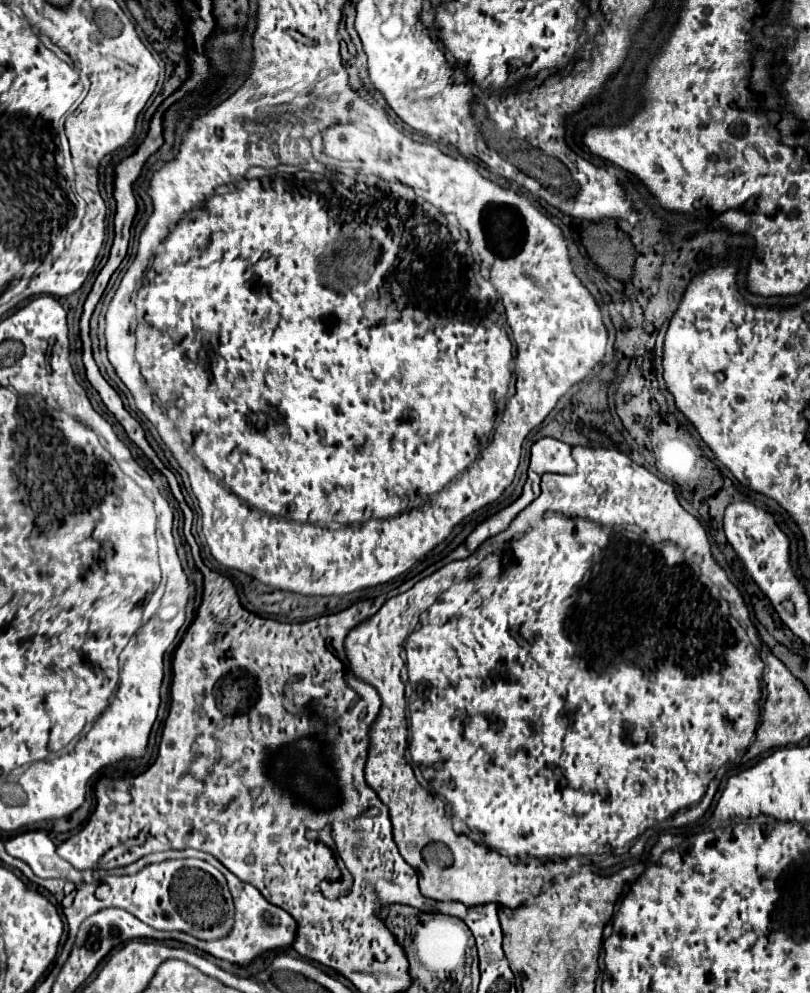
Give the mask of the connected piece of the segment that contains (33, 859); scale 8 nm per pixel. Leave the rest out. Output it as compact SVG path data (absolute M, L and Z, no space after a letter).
M26 831L6 841L6 851L12 857L22 859L42 879L66 879L80 877L64 859L56 855L56 845L45 831Z

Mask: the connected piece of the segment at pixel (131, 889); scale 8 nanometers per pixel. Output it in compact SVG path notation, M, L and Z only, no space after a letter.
M174 859L174 861L162 861L158 865L148 865L144 867L140 873L132 875L132 877L118 877L116 879L116 889L112 885L112 893L106 899L96 899L94 897L94 889L84 889L78 887L76 891L78 895L74 897L72 907L64 909L66 917L68 917L68 925L70 925L70 937L74 935L74 931L78 929L78 925L92 913L106 909L106 907L120 907L126 909L128 913L132 913L134 917L138 917L142 923L160 929L160 931L184 931L196 939L202 941L212 941L212 939L222 939L224 935L228 935L228 929L232 929L234 923L234 903L232 903L232 895L228 891L226 879L224 875L212 867L210 863L202 861L202 859Z

